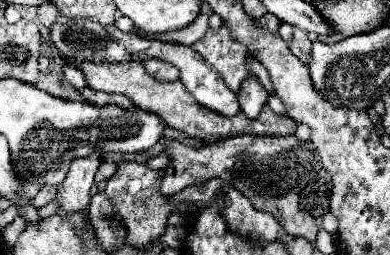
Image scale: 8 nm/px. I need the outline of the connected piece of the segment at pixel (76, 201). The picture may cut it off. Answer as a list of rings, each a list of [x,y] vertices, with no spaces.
[[[93,151],[89,157],[77,157],[71,161],[69,173],[61,185],[57,185],[59,213],[85,211],[89,213],[89,191],[93,185],[95,171],[99,167],[99,153]]]

